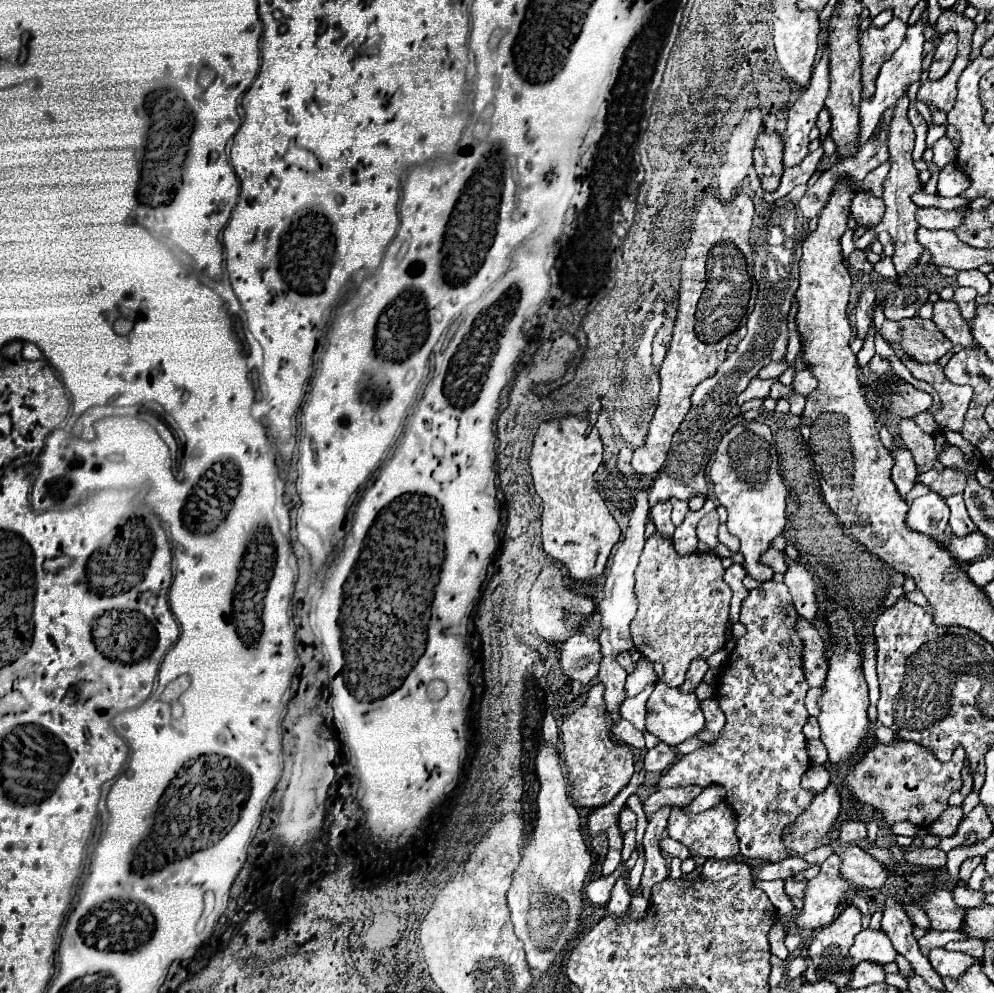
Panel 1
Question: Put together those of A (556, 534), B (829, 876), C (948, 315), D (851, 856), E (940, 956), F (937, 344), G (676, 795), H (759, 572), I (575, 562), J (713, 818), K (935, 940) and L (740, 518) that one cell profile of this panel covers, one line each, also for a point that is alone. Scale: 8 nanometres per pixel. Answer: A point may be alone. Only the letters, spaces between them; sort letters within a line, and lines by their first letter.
A I
B
C
D
E
F
G
H L
J
K

